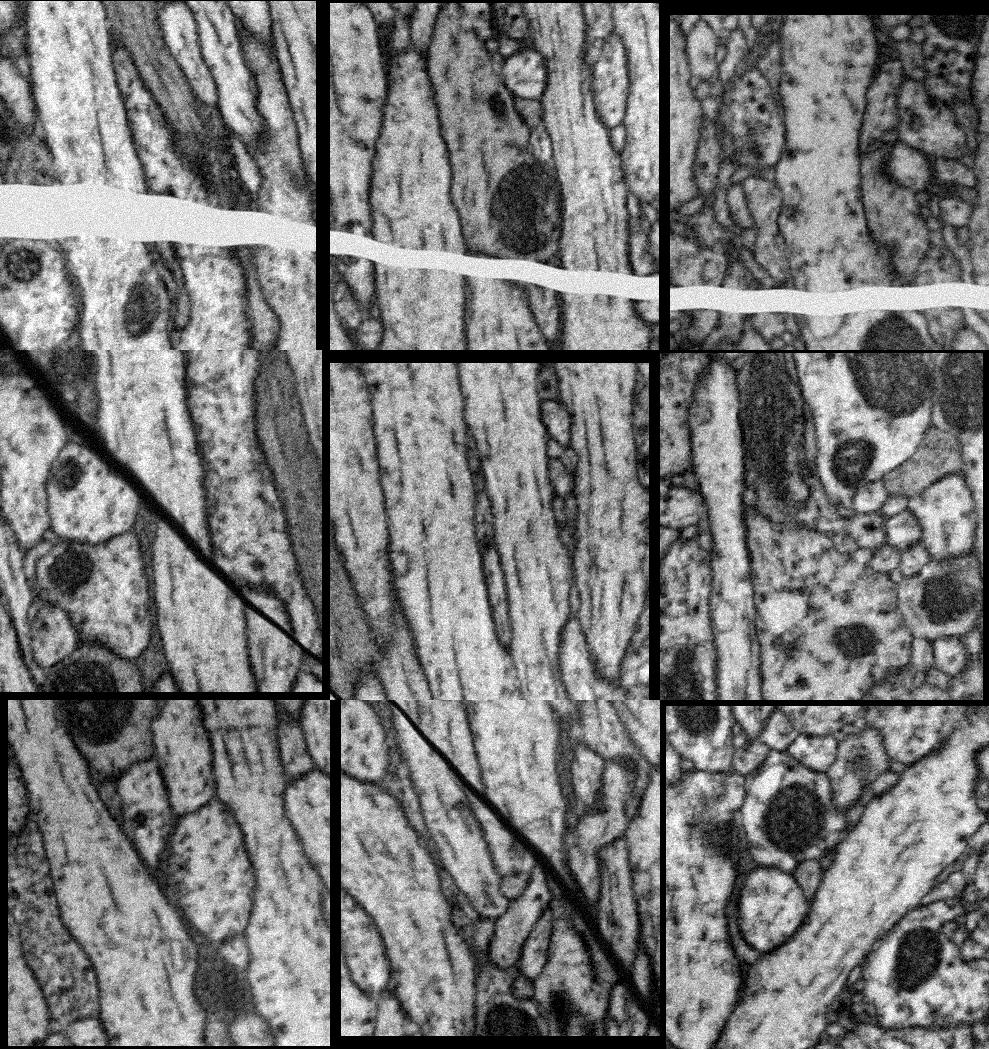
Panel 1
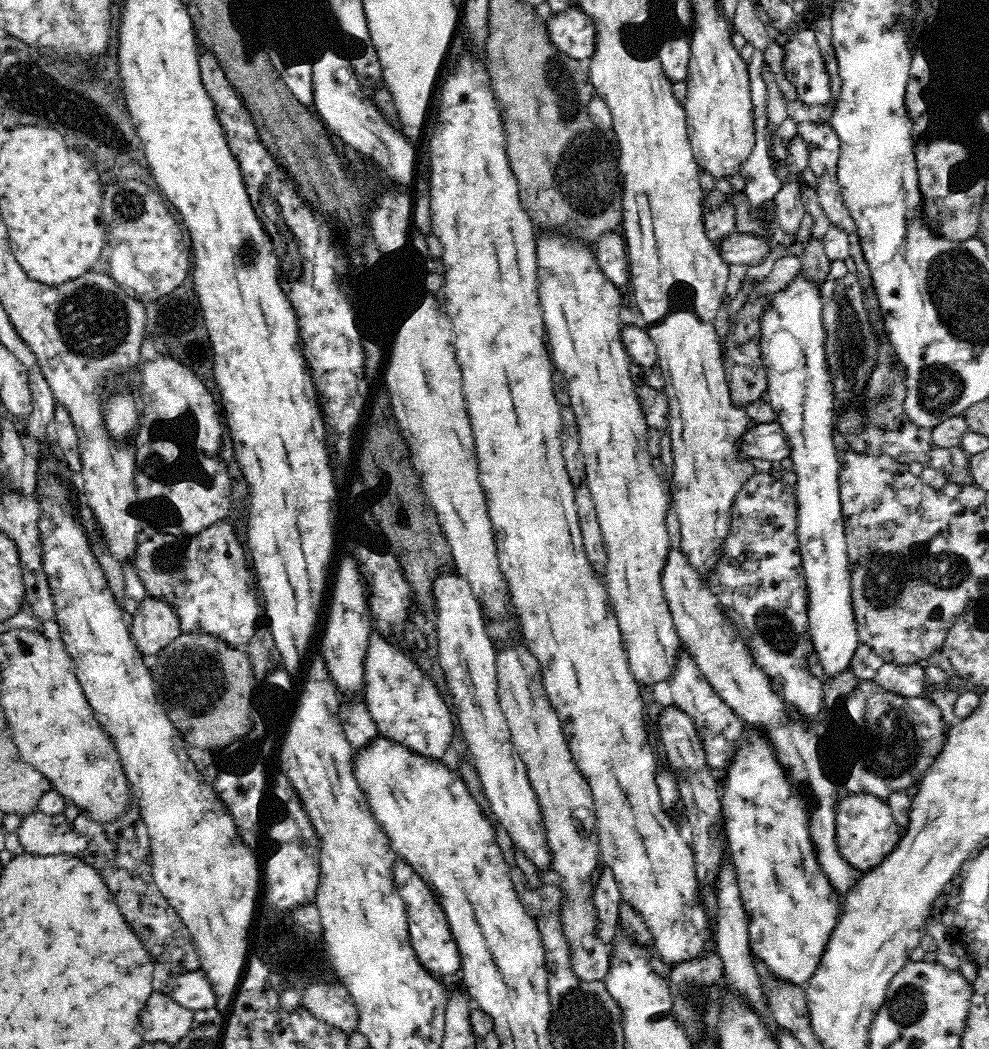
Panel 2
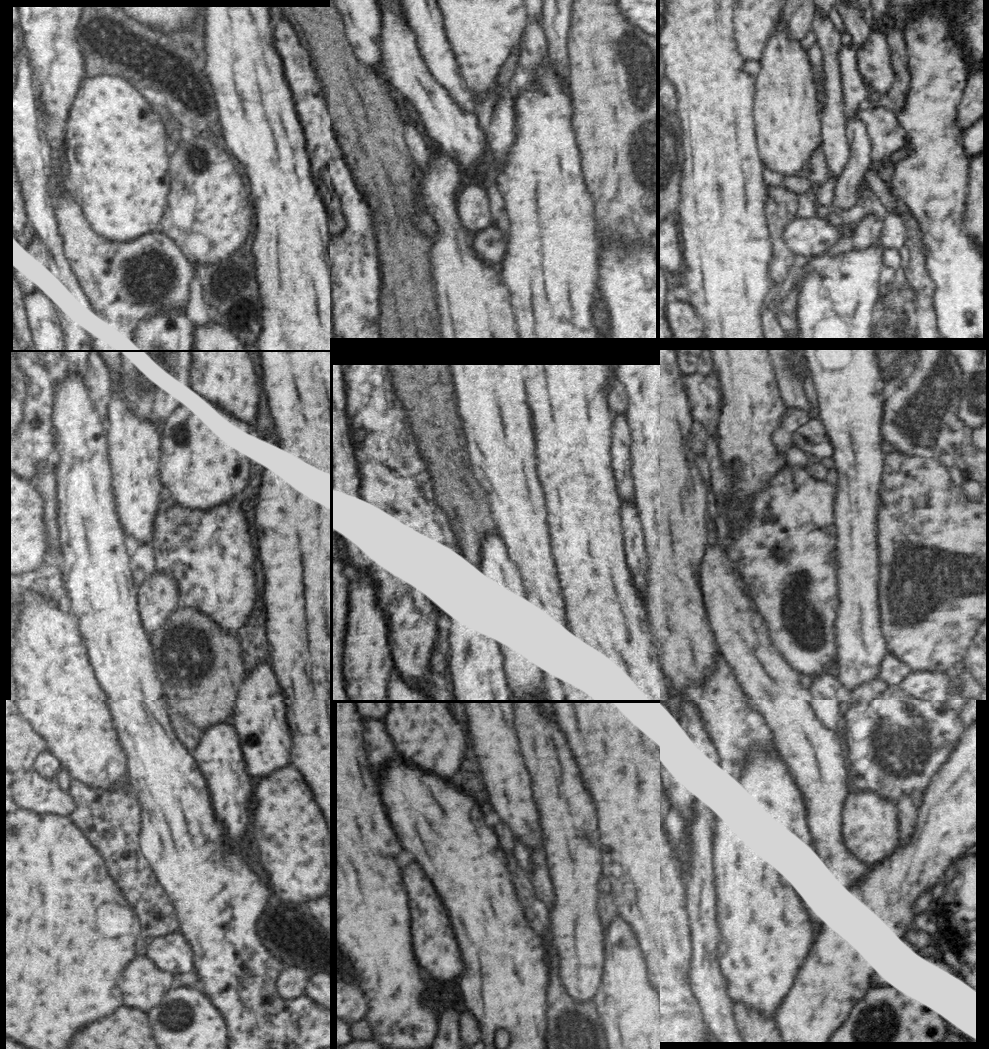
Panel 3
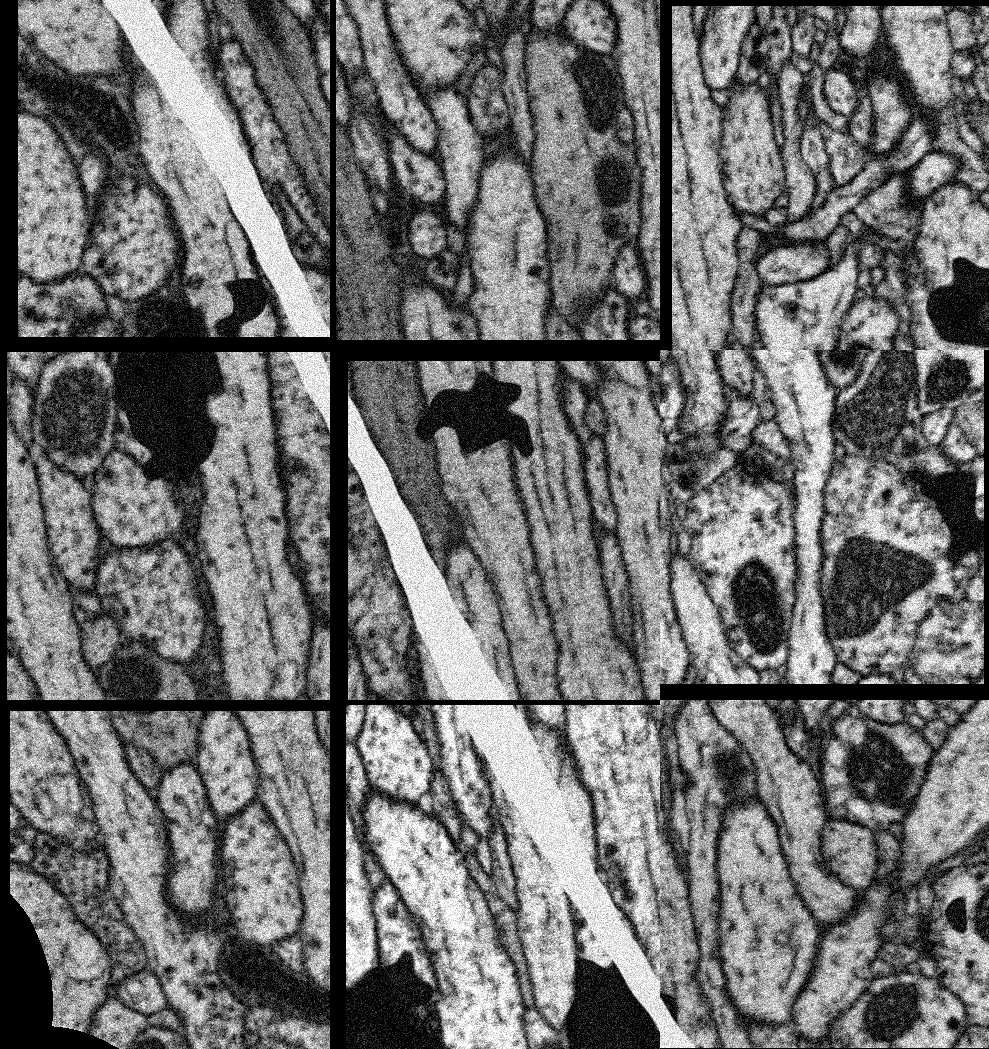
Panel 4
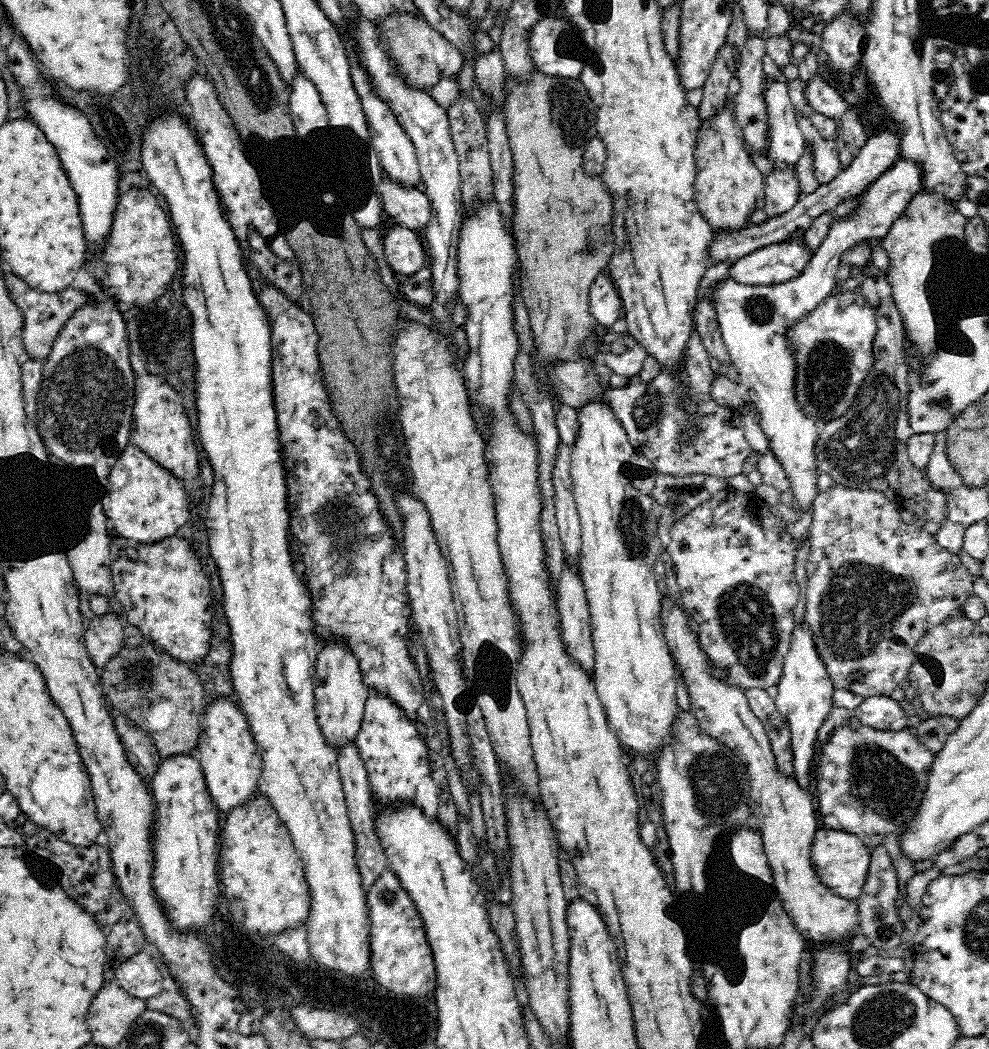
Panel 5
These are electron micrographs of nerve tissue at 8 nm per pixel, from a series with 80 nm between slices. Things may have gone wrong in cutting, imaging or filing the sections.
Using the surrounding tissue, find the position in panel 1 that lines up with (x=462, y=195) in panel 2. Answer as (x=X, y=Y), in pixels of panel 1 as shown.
(x=399, y=234)

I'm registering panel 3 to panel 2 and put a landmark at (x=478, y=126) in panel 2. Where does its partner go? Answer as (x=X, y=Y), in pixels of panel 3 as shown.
(x=553, y=92)

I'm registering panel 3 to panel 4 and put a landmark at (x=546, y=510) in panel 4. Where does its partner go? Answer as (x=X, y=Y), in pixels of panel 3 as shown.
(x=568, y=494)

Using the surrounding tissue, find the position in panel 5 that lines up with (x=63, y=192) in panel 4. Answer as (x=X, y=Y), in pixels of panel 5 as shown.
(x=63, y=196)

